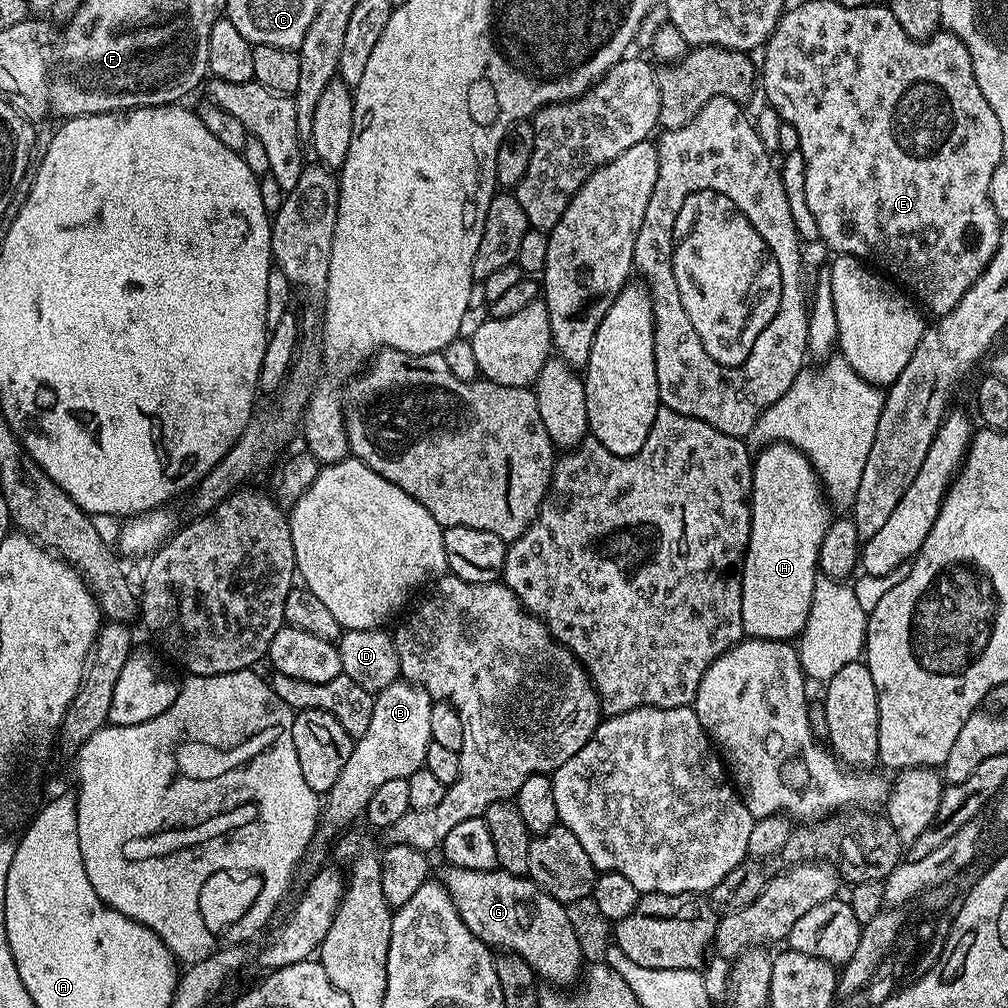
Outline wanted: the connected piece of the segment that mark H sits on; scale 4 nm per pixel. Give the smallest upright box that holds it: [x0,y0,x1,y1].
[740,442,830,642]

